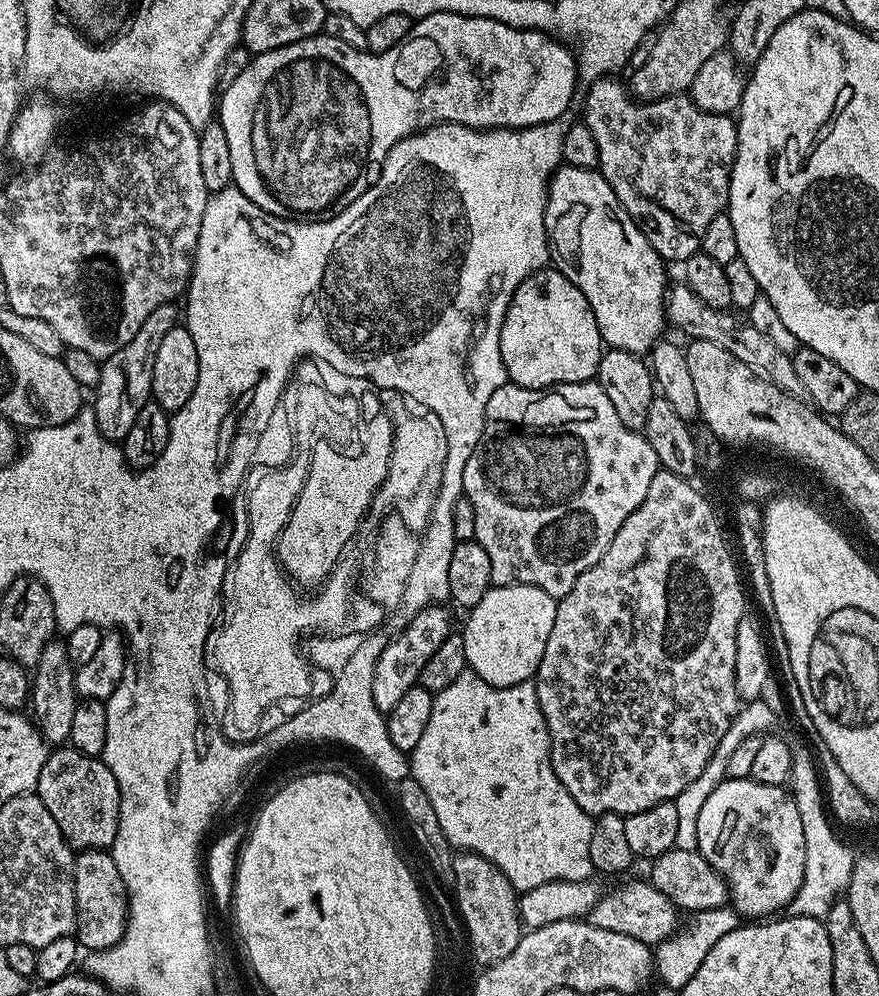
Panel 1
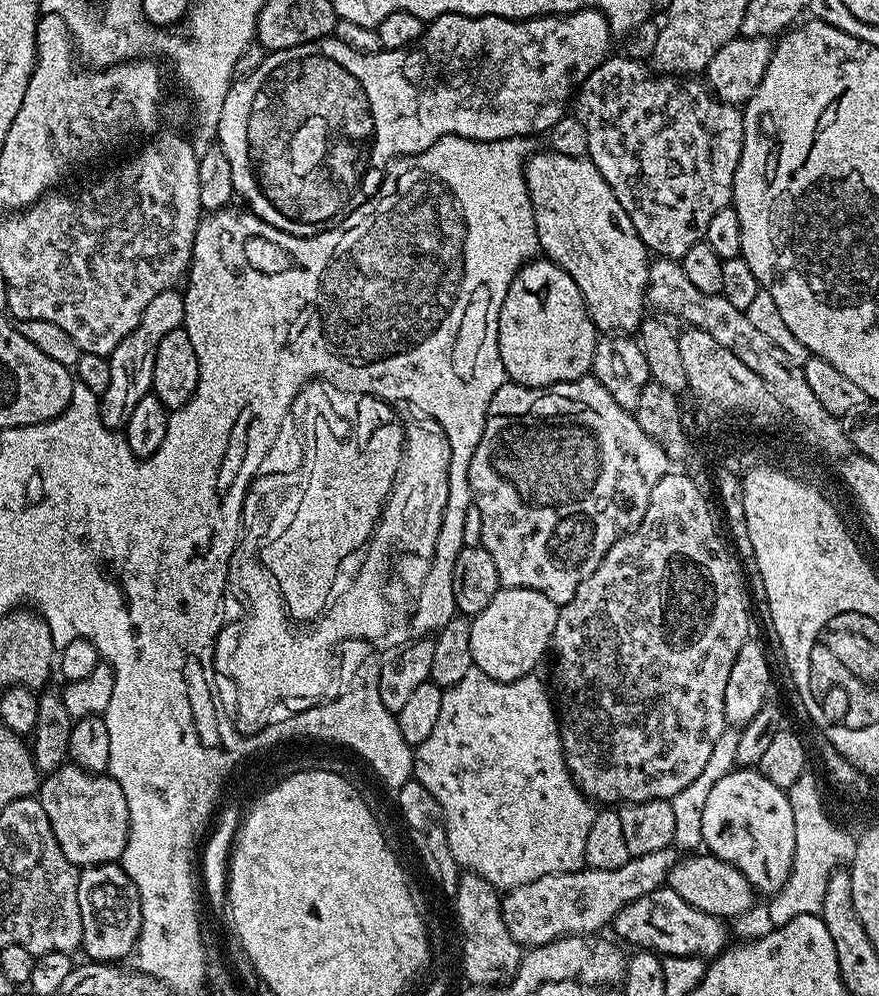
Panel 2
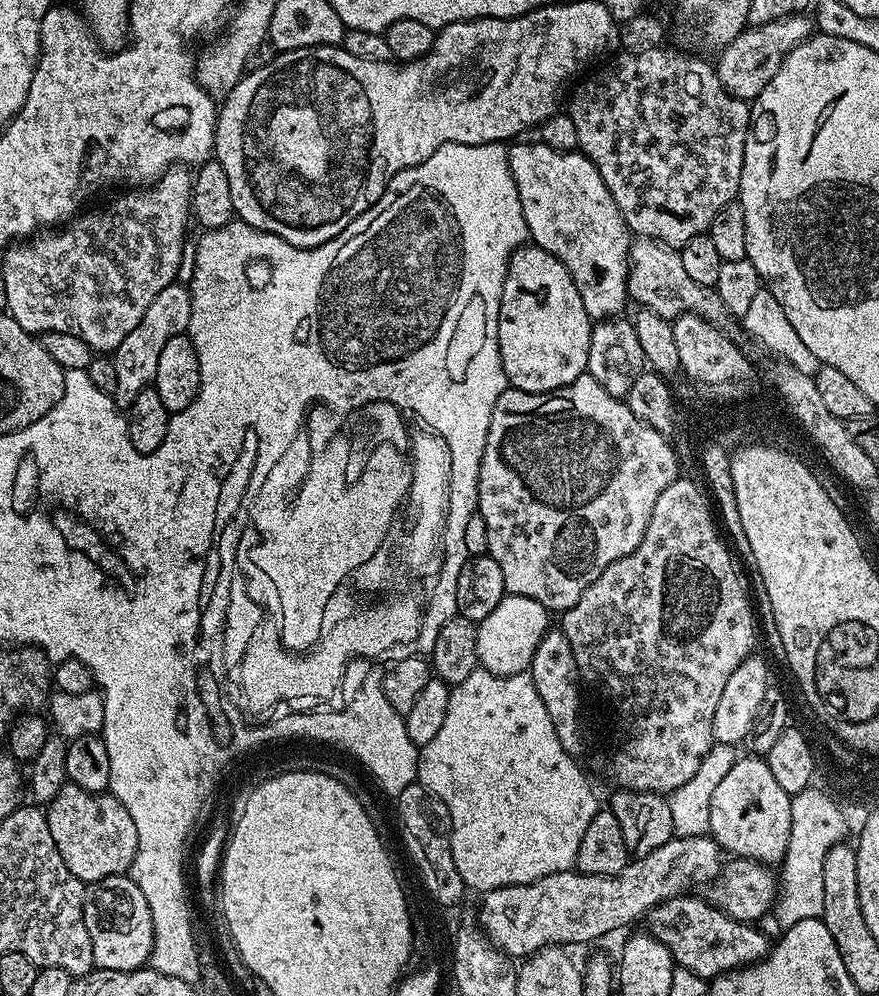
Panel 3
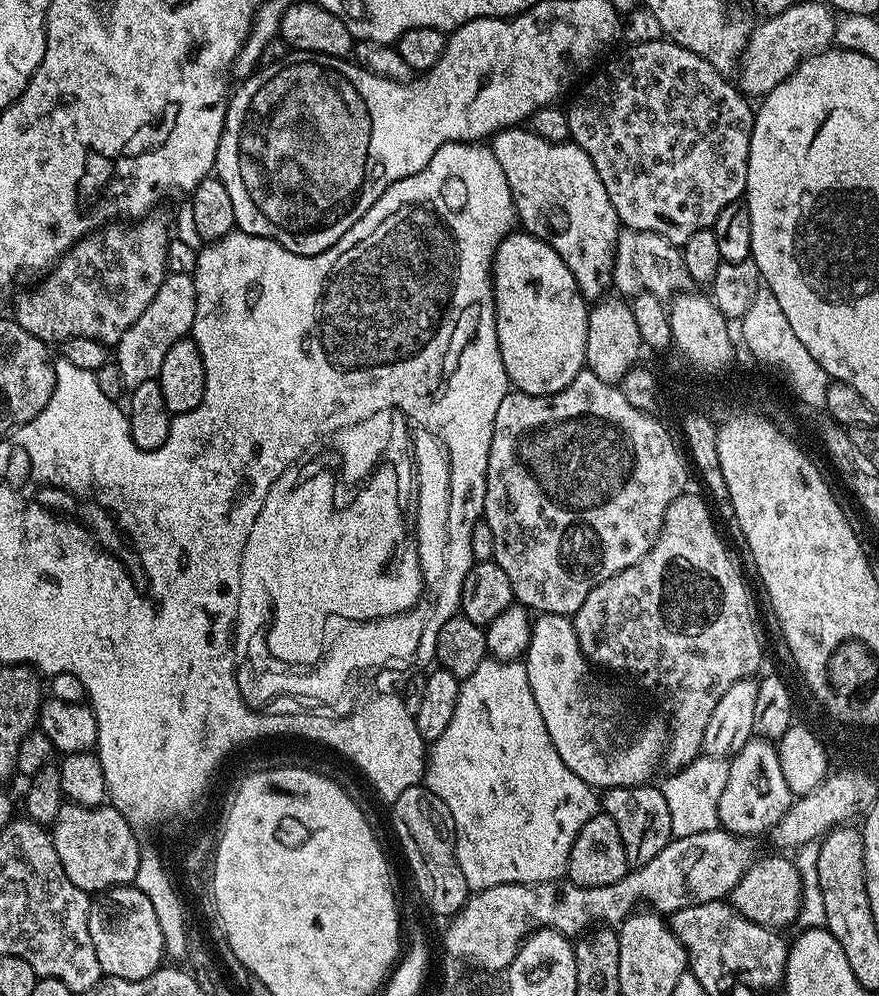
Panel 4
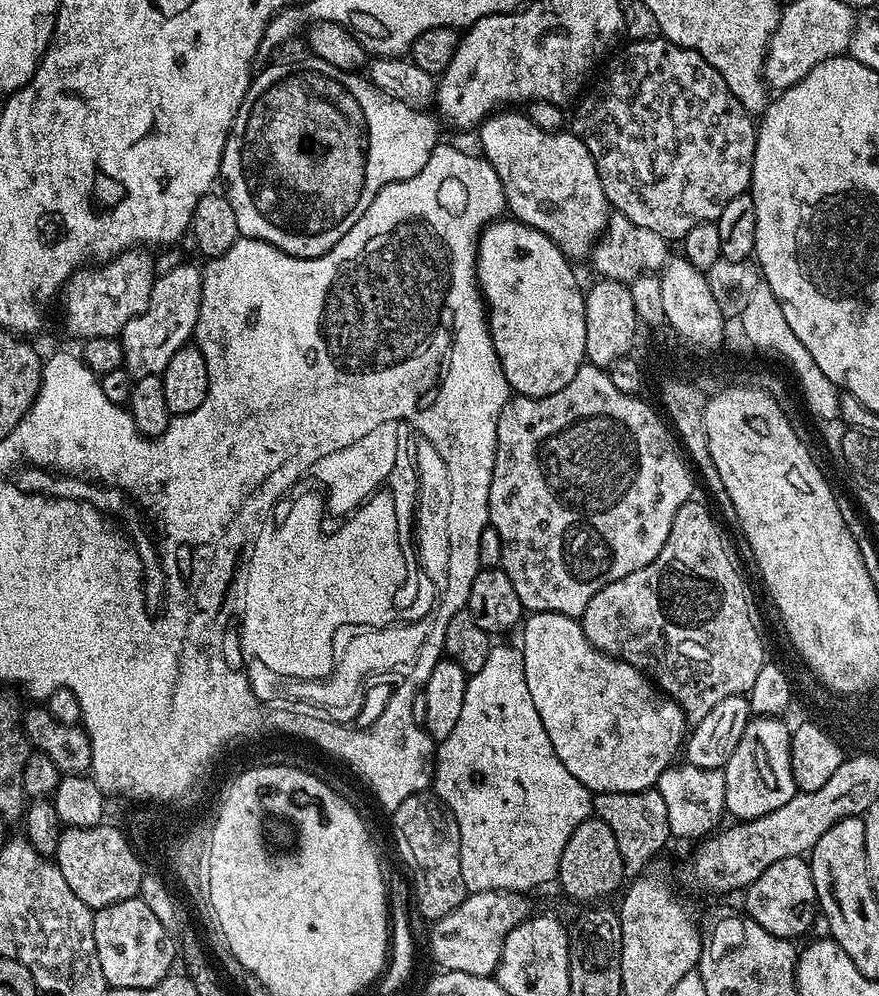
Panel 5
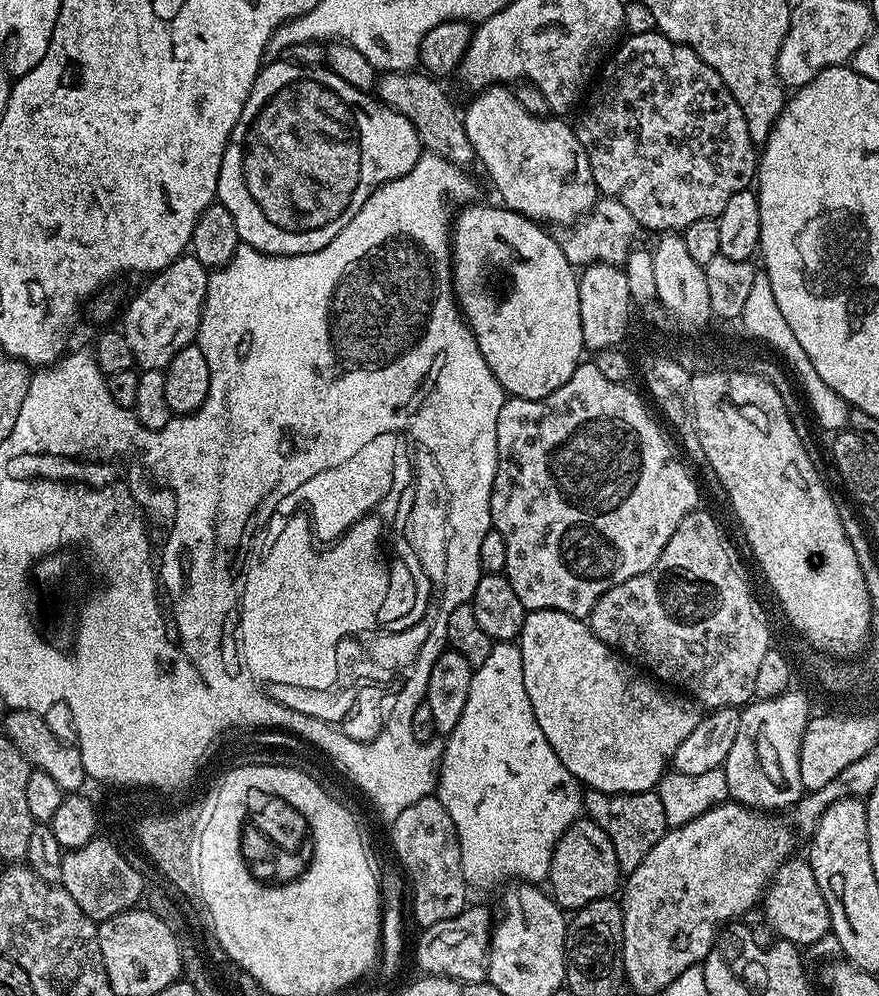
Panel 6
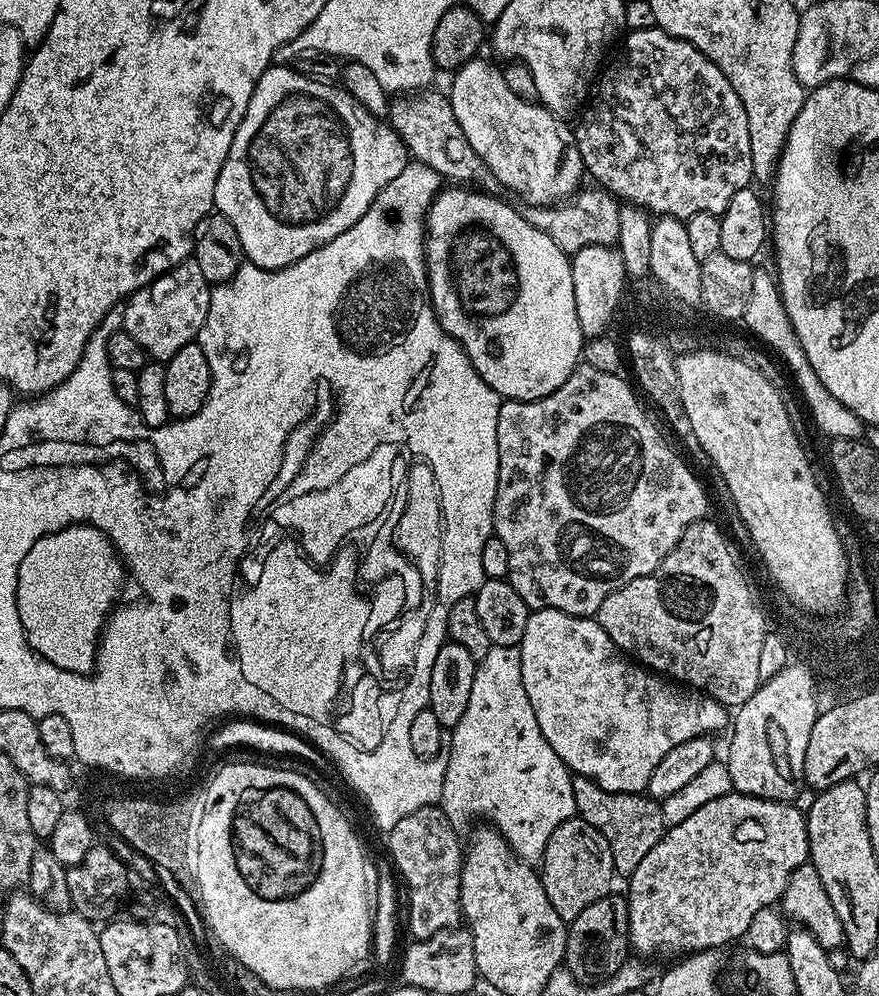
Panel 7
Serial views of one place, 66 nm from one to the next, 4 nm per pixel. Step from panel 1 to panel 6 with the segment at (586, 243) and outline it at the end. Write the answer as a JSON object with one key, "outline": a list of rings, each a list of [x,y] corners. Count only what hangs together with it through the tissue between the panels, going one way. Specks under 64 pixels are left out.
{"outline":[[[493,86],[491,88],[485,88],[477,91],[476,96],[468,104],[468,109],[465,107],[462,112],[462,119],[464,121],[464,129],[466,134],[470,138],[470,146],[477,161],[481,160],[484,163],[484,168],[488,171],[488,176],[492,179],[492,184],[496,187],[496,192],[501,196],[503,207],[509,208],[511,212],[517,212],[523,216],[528,217],[530,220],[537,222],[545,222],[549,220],[552,224],[558,224],[557,226],[569,226],[581,217],[587,215],[589,211],[595,206],[598,199],[598,189],[596,183],[592,181],[592,171],[590,170],[590,162],[586,158],[586,150],[582,146],[582,142],[578,142],[576,137],[575,127],[571,123],[568,124],[564,121],[564,118],[549,118],[548,116],[535,116],[529,114],[526,109],[520,105],[516,100],[515,91],[508,86]]]}

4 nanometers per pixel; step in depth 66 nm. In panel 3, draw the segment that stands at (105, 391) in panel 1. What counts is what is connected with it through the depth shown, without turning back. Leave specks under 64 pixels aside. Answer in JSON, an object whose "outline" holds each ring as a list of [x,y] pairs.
{"outline":[[[180,282],[166,286],[166,290],[158,293],[158,298],[146,306],[146,314],[142,314],[142,322],[122,338],[122,342],[114,353],[114,370],[118,370],[118,390],[114,397],[116,407],[120,410],[131,408],[134,398],[142,394],[142,390],[155,381],[158,370],[158,357],[162,355],[162,346],[170,342],[172,336],[178,336],[188,331],[190,322],[191,291],[184,288]]]}

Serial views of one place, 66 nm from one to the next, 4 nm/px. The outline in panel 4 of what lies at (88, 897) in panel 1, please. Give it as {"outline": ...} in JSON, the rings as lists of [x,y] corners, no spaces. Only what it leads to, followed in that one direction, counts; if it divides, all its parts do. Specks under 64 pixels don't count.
{"outline":[[[135,886],[107,888],[92,900],[90,914],[90,942],[94,942],[94,954],[98,954],[98,966],[105,977],[123,980],[150,978],[166,960],[162,926],[150,906],[150,898]]]}

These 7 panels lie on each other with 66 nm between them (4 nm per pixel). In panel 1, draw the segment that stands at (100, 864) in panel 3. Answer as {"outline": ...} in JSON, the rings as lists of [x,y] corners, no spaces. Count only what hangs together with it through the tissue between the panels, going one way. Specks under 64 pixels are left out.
{"outline":[[[71,746],[53,747],[42,766],[42,774],[38,774],[38,786],[34,794],[42,806],[50,810],[54,822],[58,822],[58,830],[62,830],[66,842],[73,850],[111,849],[120,821],[120,787],[100,756],[87,756]]]}

